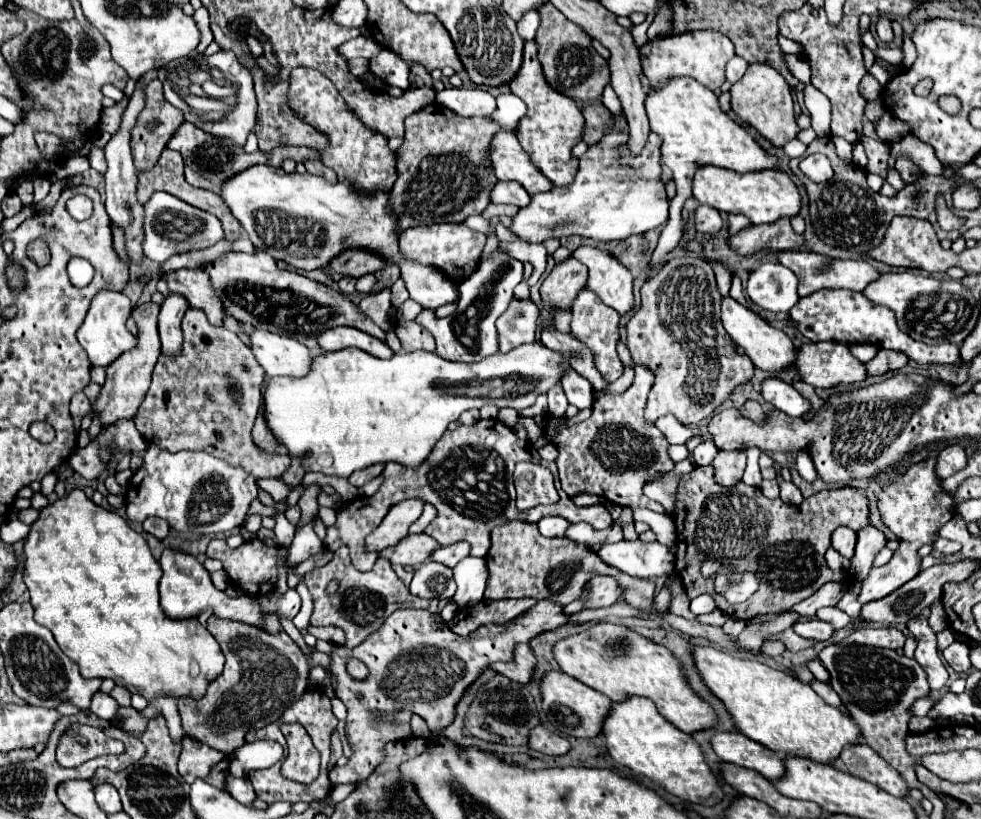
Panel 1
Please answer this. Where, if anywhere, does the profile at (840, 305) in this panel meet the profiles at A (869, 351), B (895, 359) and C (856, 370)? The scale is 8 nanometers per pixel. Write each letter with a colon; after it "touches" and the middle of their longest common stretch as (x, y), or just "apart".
A: touches (865, 342)
B: touches (896, 351)
C: touches (832, 341)

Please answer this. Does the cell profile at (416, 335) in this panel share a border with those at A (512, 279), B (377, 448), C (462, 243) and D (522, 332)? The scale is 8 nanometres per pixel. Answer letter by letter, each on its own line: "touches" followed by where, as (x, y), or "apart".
A: touches (429, 332)
B: touches (418, 350)
C: apart
D: apart

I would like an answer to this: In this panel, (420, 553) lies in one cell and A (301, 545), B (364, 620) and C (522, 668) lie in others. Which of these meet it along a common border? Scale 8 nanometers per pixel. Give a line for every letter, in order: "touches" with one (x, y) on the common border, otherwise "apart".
A: apart
B: touches (386, 559)
C: apart

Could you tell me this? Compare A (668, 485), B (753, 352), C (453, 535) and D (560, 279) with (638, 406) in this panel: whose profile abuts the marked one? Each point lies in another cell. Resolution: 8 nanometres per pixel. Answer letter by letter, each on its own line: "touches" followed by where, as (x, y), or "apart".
A: touches (649, 497)
B: apart
C: touches (560, 480)
D: apart

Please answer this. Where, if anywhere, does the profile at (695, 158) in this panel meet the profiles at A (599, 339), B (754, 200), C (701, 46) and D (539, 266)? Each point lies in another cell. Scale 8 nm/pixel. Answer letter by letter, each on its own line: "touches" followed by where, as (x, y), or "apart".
A: apart
B: touches (727, 169)
C: touches (688, 77)
D: apart

